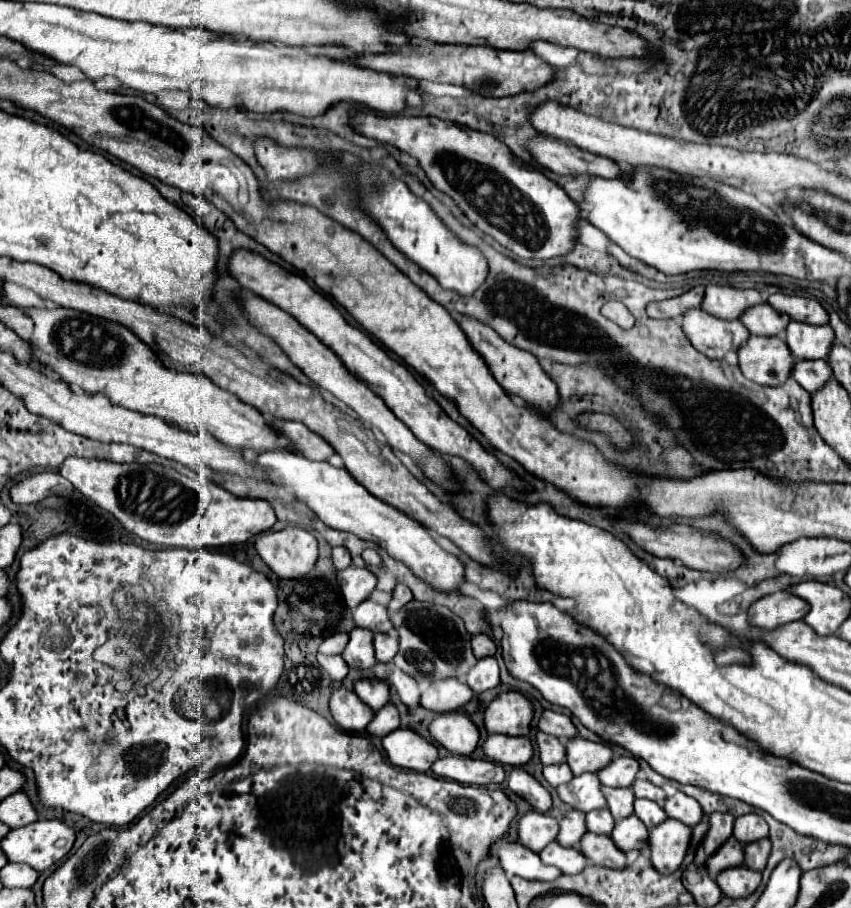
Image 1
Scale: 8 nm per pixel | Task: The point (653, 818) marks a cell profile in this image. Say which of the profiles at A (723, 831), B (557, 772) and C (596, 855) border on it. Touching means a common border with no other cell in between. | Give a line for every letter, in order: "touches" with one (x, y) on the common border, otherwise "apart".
A: apart
B: apart
C: apart

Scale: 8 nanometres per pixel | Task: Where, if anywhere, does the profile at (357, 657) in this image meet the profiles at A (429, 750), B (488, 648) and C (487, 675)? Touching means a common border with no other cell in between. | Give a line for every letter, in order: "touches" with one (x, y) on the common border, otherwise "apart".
A: apart
B: apart
C: apart

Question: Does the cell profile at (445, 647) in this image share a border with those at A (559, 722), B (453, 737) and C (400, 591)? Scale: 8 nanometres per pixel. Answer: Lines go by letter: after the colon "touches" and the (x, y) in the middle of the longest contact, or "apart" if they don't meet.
A: apart
B: apart
C: touches (401, 607)

